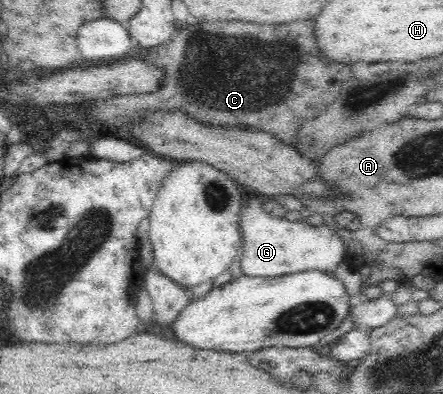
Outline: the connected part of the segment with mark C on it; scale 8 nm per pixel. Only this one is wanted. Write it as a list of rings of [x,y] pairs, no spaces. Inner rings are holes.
[[[301,20],[301,22],[291,22],[291,24],[243,24],[243,22],[205,22],[200,21],[197,24],[190,25],[186,22],[176,21],[175,32],[171,36],[170,40],[164,44],[158,45],[157,47],[152,47],[145,56],[145,61],[155,64],[157,68],[161,68],[165,72],[165,80],[161,84],[161,88],[155,92],[155,94],[131,94],[131,96],[111,96],[107,100],[97,100],[91,110],[87,110],[87,118],[89,120],[95,120],[99,124],[105,124],[105,126],[121,126],[127,122],[127,116],[131,114],[147,114],[149,110],[153,108],[167,108],[167,110],[183,110],[187,112],[187,116],[195,118],[197,122],[205,122],[205,124],[210,124],[211,126],[248,126],[249,128],[254,128],[255,130],[262,130],[263,132],[270,132],[276,136],[283,144],[293,145],[295,144],[295,139],[293,136],[297,134],[297,130],[301,128],[301,122],[307,120],[307,118],[315,118],[319,116],[323,110],[327,109],[330,105],[334,104],[337,96],[339,96],[339,90],[341,90],[341,85],[343,85],[347,80],[352,78],[353,72],[351,66],[347,64],[335,64],[335,62],[323,62],[321,52],[319,52],[319,46],[317,46],[317,40],[315,40],[315,34],[313,34],[315,26],[313,26],[313,20]]]

